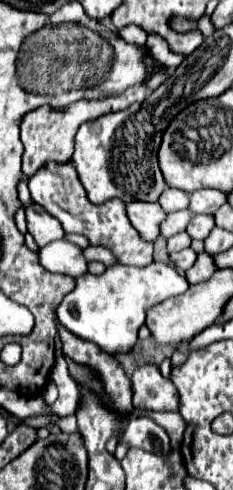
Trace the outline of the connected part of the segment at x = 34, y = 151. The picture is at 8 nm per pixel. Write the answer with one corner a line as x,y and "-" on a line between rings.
146,80
142,84
130,86
128,90
124,90
124,94
112,96
112,98
102,98
102,100
80,100
76,104
70,104
66,110
52,110
50,106
42,106
38,110
32,110
30,114
24,116
22,120
22,144
24,144
24,160
22,160
22,172
26,176
32,176
40,166
44,166
48,160
54,162
68,162
72,158
72,150
74,150
74,136
76,130
80,128
82,122
88,120
96,120
108,112
118,112
128,108
134,102
142,102
146,98

